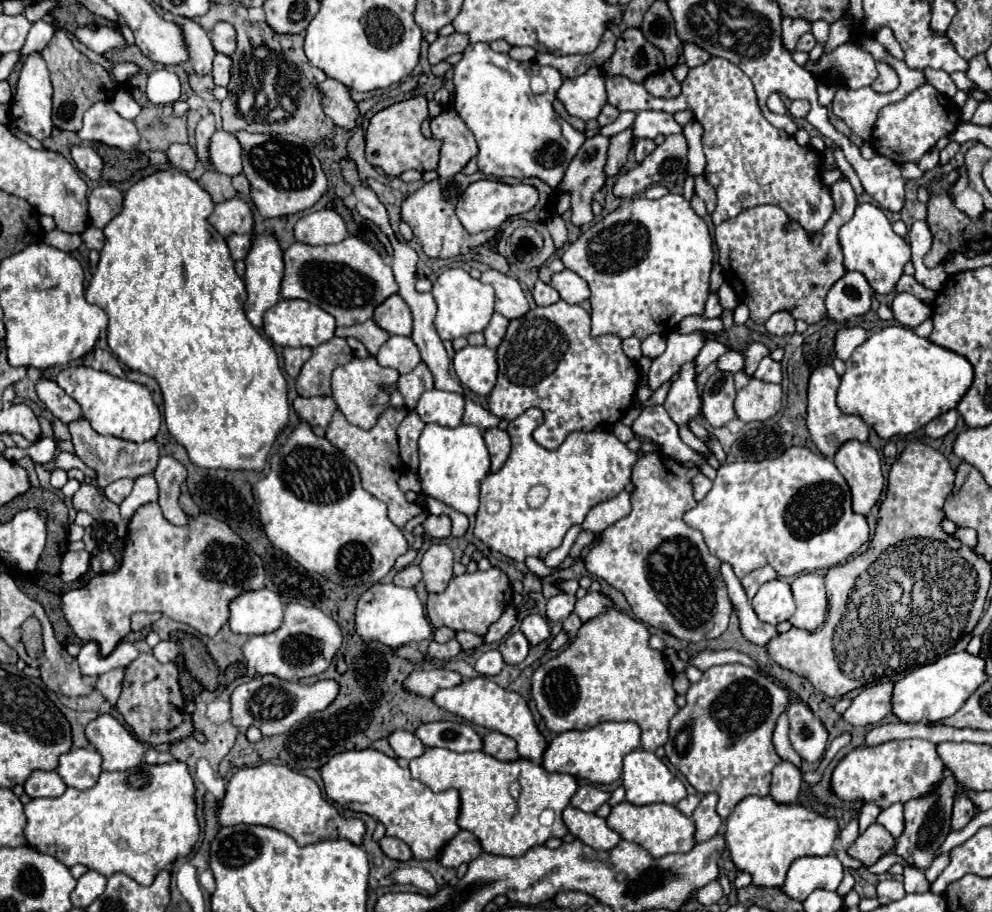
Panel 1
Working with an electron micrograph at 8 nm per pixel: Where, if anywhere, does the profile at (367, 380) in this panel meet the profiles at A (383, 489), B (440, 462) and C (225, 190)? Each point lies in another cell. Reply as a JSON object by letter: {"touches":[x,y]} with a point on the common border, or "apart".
{"A":{"touches":[356,424]},"B":"apart","C":"apart"}

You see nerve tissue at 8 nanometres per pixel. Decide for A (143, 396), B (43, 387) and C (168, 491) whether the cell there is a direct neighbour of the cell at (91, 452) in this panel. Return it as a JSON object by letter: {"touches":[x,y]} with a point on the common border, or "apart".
{"A":{"touches":[114,436]},"B":{"touches":[74,420]},"C":{"touches":[156,465]}}

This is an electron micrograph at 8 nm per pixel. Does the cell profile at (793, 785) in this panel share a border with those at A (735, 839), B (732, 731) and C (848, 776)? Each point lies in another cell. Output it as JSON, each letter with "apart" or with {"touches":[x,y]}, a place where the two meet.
{"A":{"touches":[780,802]},"B":{"touches":[771,775]},"C":"apart"}

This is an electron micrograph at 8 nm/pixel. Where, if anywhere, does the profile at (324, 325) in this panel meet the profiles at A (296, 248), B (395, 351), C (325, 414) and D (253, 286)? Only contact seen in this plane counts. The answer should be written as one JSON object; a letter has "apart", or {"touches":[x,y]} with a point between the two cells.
{"A":{"touches":[313,304]},"B":"apart","C":"apart","D":{"touches":[267,310]}}

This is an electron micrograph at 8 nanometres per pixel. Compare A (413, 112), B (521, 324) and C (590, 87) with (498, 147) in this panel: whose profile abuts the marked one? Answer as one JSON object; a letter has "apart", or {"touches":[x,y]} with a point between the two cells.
{"A":"apart","B":"apart","C":{"touches":[559,88]}}

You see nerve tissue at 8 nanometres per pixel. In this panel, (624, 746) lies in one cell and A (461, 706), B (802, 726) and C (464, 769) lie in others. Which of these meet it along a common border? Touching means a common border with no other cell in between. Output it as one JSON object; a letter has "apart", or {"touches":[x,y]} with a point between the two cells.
{"A":{"touches":[543,752]},"B":"apart","C":{"touches":[560,772]}}

